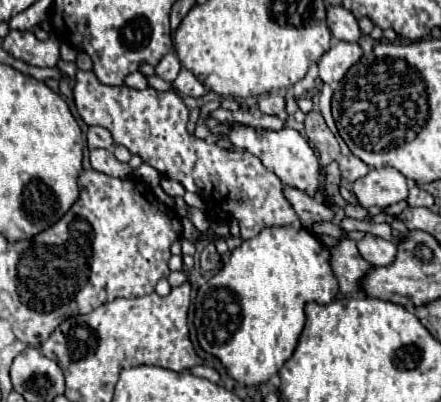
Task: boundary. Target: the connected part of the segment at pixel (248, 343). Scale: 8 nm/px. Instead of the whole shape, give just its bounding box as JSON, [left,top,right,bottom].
[193,226,337,386]

